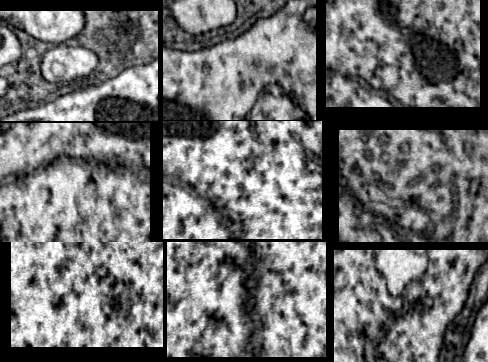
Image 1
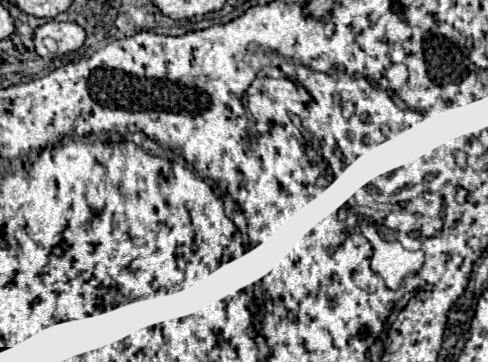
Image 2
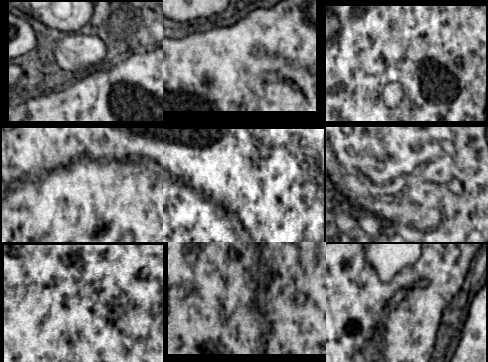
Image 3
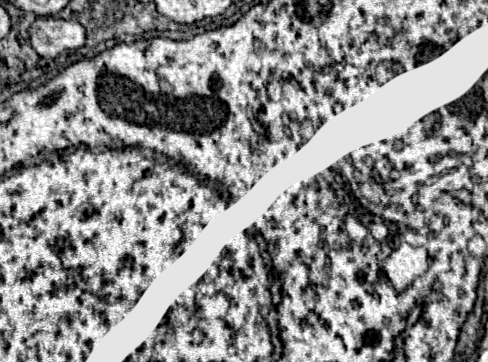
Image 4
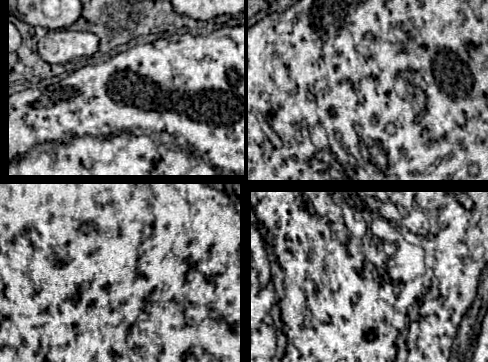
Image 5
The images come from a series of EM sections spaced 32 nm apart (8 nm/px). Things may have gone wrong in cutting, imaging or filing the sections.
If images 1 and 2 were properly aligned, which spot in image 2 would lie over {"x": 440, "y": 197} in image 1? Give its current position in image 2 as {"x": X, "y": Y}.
{"x": 428, "y": 202}

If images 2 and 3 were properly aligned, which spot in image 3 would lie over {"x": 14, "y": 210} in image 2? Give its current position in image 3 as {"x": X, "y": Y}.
{"x": 21, "y": 223}

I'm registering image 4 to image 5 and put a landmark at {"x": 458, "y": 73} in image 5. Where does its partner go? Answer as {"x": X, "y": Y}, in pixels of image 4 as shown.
{"x": 470, "y": 97}

